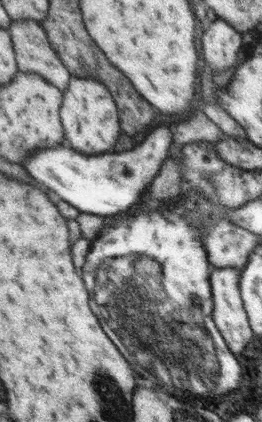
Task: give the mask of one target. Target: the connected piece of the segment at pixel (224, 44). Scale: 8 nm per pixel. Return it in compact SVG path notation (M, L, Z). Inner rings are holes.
M217 18L205 24L202 33L202 56L213 70L212 73L232 66L238 48L240 34L229 23Z

